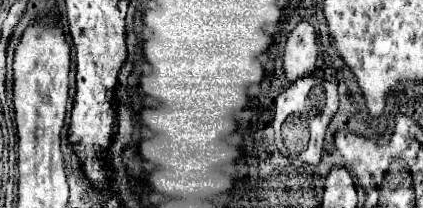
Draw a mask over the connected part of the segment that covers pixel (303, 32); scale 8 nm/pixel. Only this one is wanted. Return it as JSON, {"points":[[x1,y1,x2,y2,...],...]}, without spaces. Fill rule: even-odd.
{"points":[[308,21,298,23,286,39,286,49,282,57,282,69,290,83,294,83,300,77,312,75,316,69,316,33,314,27]]}

